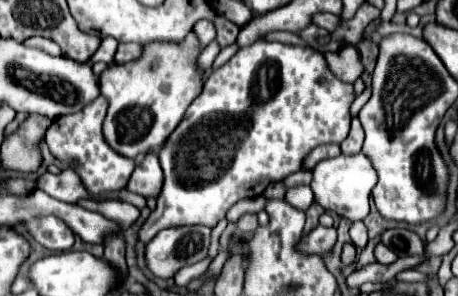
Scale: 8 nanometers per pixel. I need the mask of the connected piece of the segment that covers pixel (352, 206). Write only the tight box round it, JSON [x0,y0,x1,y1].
[310,152,376,222]

